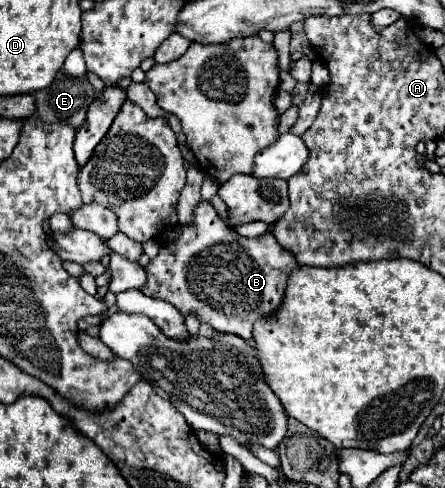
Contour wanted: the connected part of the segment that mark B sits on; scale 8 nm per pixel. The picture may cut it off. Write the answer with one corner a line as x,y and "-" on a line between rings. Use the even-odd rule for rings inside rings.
200,202
194,212
196,216
192,224
182,228
180,240
176,244
162,248
160,254
154,260
150,260
146,268
148,282
142,288
142,292
150,298
160,298
174,304
182,314
196,312
202,322
208,322
218,332
230,332
242,336
244,340
252,340
254,322
262,316
272,316
276,308
282,306
288,276
300,264
292,252
284,252
284,248
276,242
272,232
266,232
258,238
242,238
222,222
222,218
210,202

